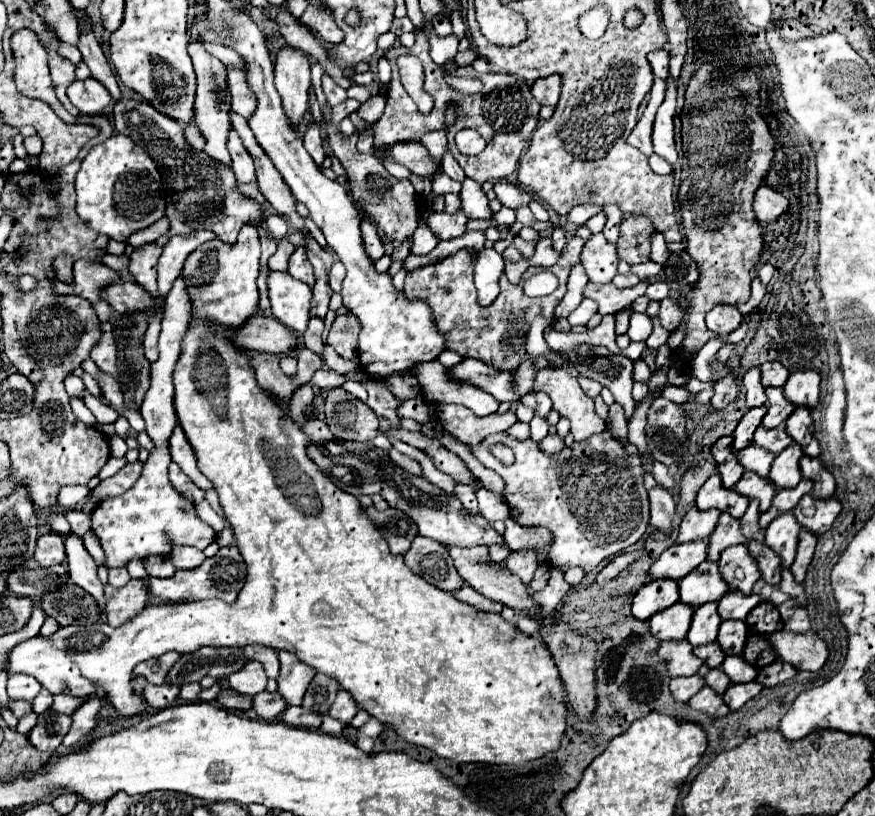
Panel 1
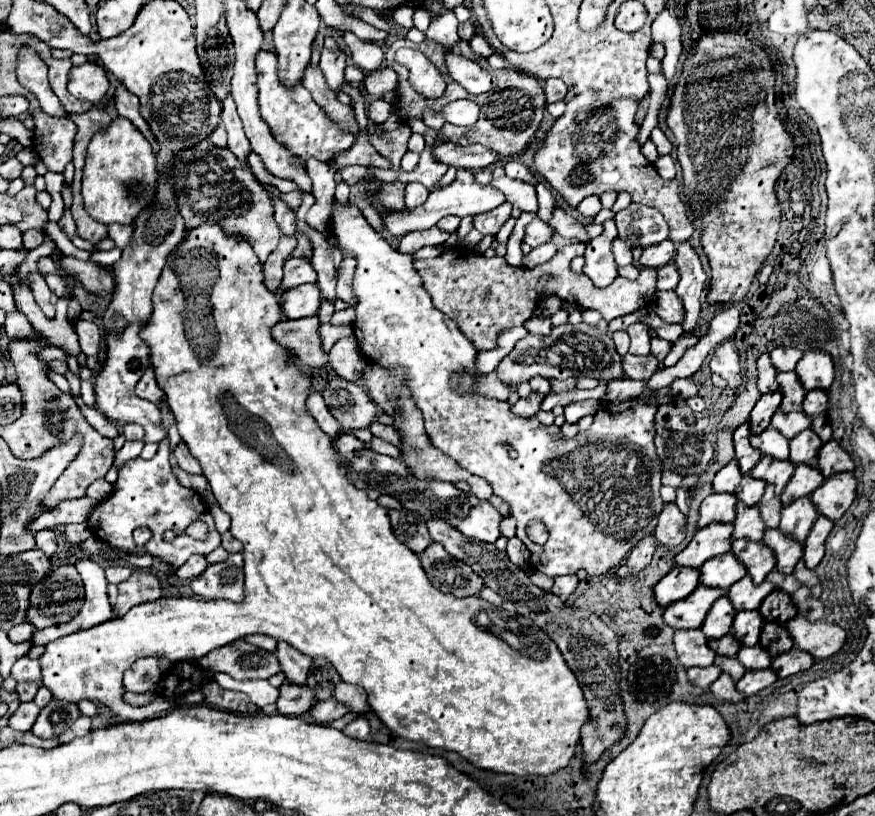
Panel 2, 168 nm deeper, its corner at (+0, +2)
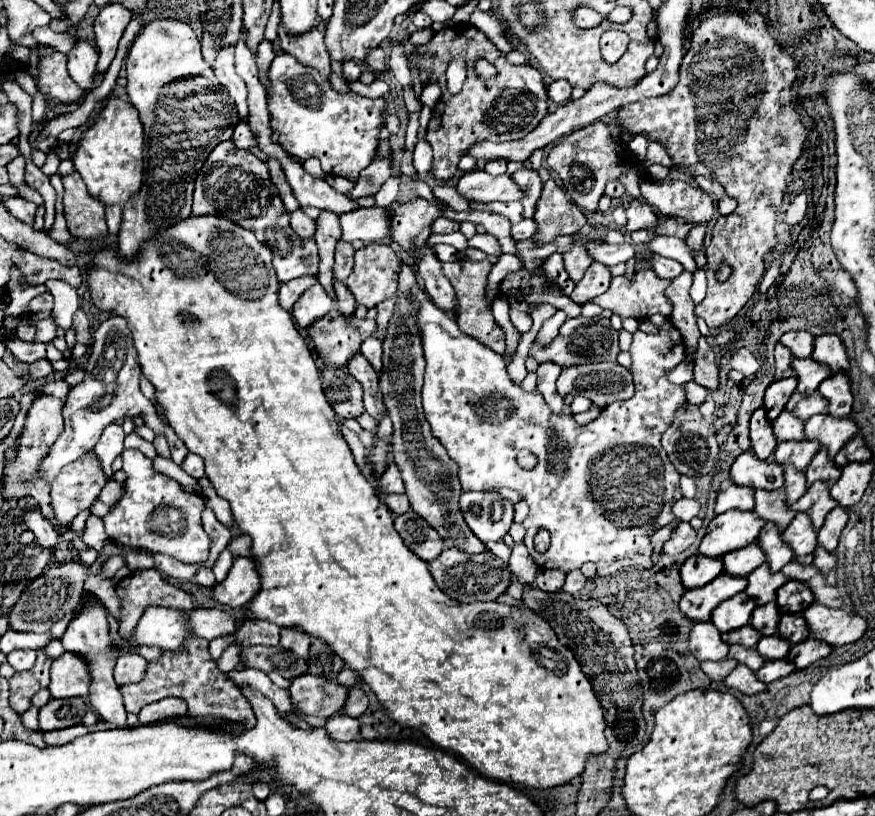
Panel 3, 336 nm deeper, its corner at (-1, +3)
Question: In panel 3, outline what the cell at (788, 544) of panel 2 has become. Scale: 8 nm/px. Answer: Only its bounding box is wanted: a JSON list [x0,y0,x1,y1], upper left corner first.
[781,514,817,564]

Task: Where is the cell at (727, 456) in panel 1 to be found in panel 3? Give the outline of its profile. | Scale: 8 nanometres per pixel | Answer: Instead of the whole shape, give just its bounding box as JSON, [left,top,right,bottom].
[749,408,777,460]

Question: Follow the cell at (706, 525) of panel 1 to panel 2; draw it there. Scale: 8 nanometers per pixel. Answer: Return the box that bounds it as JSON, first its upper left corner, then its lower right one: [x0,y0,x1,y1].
[698,493,736,527]

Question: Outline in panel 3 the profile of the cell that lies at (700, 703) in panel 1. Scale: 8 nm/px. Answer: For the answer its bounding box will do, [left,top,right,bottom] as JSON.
[723,664,765,696]

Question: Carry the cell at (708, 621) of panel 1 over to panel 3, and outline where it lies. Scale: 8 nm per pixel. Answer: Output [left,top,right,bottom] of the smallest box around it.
[711,592,755,632]

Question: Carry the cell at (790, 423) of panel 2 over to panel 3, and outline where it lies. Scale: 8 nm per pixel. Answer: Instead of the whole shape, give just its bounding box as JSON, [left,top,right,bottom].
[791,392,825,422]

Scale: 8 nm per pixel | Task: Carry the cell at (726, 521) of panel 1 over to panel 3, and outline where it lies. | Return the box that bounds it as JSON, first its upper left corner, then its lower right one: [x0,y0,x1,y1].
[753,488,795,530]

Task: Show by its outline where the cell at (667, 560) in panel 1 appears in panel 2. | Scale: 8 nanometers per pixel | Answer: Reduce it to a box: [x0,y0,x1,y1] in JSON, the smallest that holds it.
[676,523,732,567]

